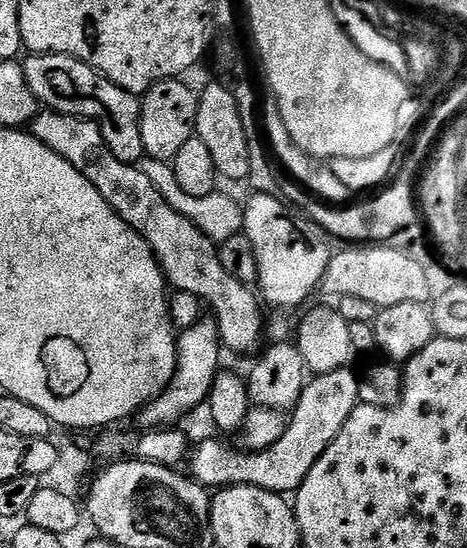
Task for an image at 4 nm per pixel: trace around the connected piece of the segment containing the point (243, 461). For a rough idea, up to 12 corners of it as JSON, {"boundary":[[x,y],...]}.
{"boundary":[[352,367],[308,381],[283,438],[252,453],[205,440],[187,472],[207,490],[290,495],[361,399]]}

